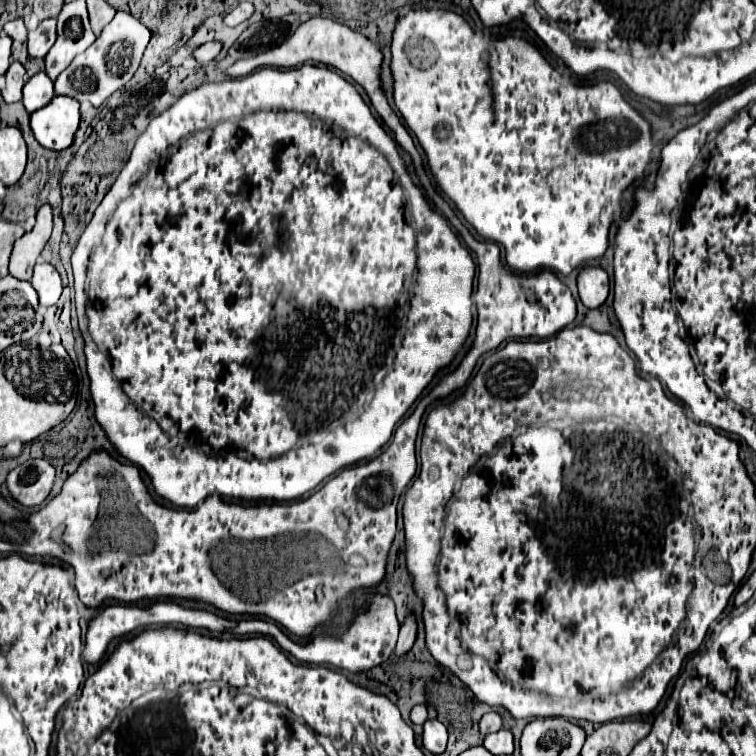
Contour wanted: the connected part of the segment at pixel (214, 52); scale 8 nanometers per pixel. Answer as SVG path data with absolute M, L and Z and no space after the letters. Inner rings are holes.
M212 40L212 42L206 42L206 44L202 44L200 48L196 48L196 50L194 50L194 58L196 58L196 62L204 64L204 62L214 60L214 58L220 54L220 50L222 50L222 42Z

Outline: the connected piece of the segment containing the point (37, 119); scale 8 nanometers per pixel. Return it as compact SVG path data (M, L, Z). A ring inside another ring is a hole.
M56 94L48 106L30 116L30 126L36 140L50 150L64 150L72 144L80 122L78 100Z

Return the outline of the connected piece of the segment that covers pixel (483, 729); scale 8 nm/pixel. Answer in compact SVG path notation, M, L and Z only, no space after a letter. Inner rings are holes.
M488 712L486 716L482 716L482 720L478 722L478 730L480 734L490 734L490 732L498 732L502 728L502 718L496 712Z

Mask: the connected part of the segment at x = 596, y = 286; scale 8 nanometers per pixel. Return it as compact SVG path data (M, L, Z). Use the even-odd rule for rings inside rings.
M584 268L578 274L578 294L586 308L598 308L606 302L610 292L608 274L602 268Z

